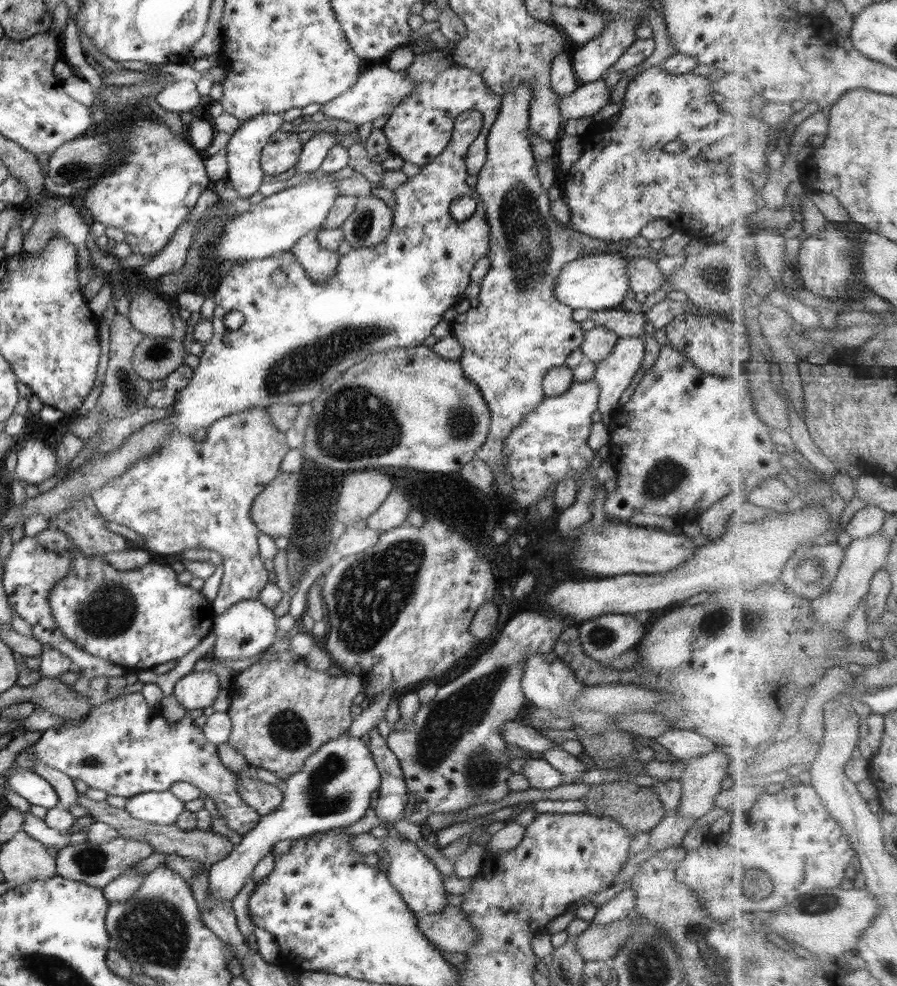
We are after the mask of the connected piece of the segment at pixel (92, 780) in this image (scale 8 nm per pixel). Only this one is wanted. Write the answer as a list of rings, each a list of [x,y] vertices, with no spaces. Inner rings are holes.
[[[133,693],[100,704],[91,710],[81,724],[53,723],[53,728],[44,730],[35,744],[18,750],[14,763],[20,769],[30,769],[30,763],[34,759],[40,759],[46,763],[46,766],[70,776],[72,780],[81,780],[89,788],[122,798],[130,798],[146,792],[167,792],[175,783],[186,782],[212,798],[230,830],[241,835],[248,834],[258,824],[261,815],[240,798],[237,792],[237,774],[221,763],[217,745],[210,742],[203,735],[202,730],[200,726],[194,724],[189,712],[178,722],[168,722],[159,710],[149,708],[142,694]]]

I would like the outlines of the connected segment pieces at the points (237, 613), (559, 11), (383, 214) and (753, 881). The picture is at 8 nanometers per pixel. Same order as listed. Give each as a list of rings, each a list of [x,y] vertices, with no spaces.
[[[257,598],[238,601],[226,612],[214,617],[212,632],[216,635],[216,641],[212,654],[222,660],[242,660],[266,651],[276,642],[276,619],[274,610],[264,606]]]
[[[553,4],[552,24],[578,44],[586,44],[606,29],[608,16],[602,12],[590,12],[585,8],[570,8]]]
[[[375,195],[358,196],[354,212],[341,227],[352,248],[375,247],[390,235],[393,226],[390,206]]]
[[[801,783],[793,786],[790,792],[781,790],[778,794],[766,794],[761,804],[756,804],[751,811],[743,816],[732,816],[728,828],[730,846],[726,846],[726,831],[711,835],[702,846],[688,850],[680,867],[674,869],[678,882],[686,884],[698,896],[698,902],[706,908],[714,922],[726,922],[737,915],[744,917],[748,912],[775,912],[813,890],[842,887],[846,870],[859,856],[850,835],[834,818],[833,812],[812,784]]]

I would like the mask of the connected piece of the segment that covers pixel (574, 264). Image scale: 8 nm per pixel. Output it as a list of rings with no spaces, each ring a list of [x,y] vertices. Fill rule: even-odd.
[[[623,250],[580,257],[562,267],[556,279],[554,295],[559,302],[570,306],[573,310],[601,311],[621,308],[626,292],[630,290],[630,280],[626,274],[628,259],[630,257]]]

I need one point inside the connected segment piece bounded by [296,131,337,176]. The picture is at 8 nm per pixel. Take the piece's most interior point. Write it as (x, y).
(315, 150)

